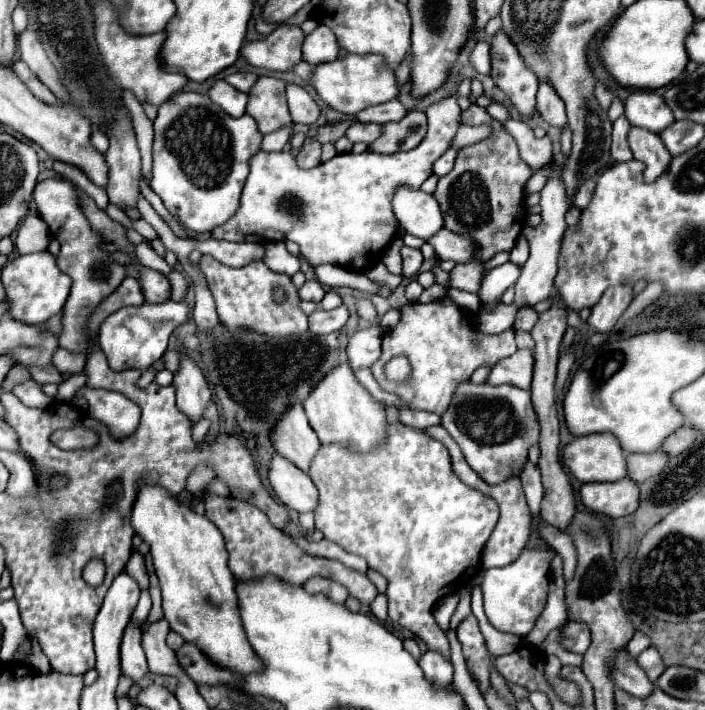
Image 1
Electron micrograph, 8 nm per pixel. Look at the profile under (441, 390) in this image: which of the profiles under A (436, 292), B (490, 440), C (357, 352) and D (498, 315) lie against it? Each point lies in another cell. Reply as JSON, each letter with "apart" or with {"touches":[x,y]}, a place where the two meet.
{"A":{"touches":[432,301]},"B":{"touches":[453,392]},"C":{"touches":[381,350]},"D":{"touches":[487,332]}}

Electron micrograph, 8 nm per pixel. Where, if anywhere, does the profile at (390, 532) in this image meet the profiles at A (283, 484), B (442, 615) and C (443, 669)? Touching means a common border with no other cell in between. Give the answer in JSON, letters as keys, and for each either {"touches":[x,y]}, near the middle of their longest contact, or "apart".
{"A":{"touches":[318,492]},"B":{"touches":[433,610]},"C":{"touches":[439,650]}}

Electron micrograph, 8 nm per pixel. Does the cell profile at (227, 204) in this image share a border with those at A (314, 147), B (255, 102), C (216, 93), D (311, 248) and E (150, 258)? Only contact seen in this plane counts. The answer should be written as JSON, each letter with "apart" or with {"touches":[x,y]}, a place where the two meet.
{"A":"apart","B":{"touches":[255,124]},"C":{"touches":[222,108]},"D":{"touches":[241,194]},"E":"apart"}

